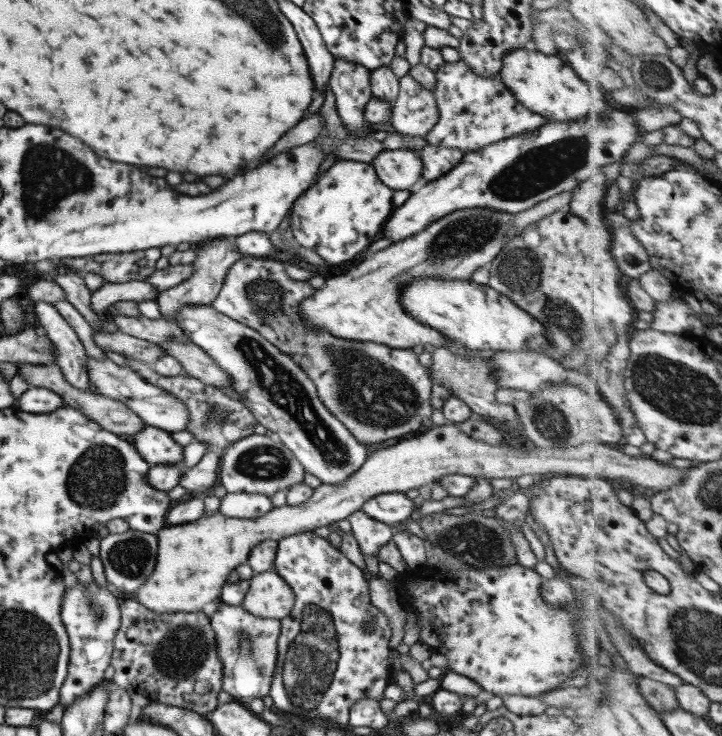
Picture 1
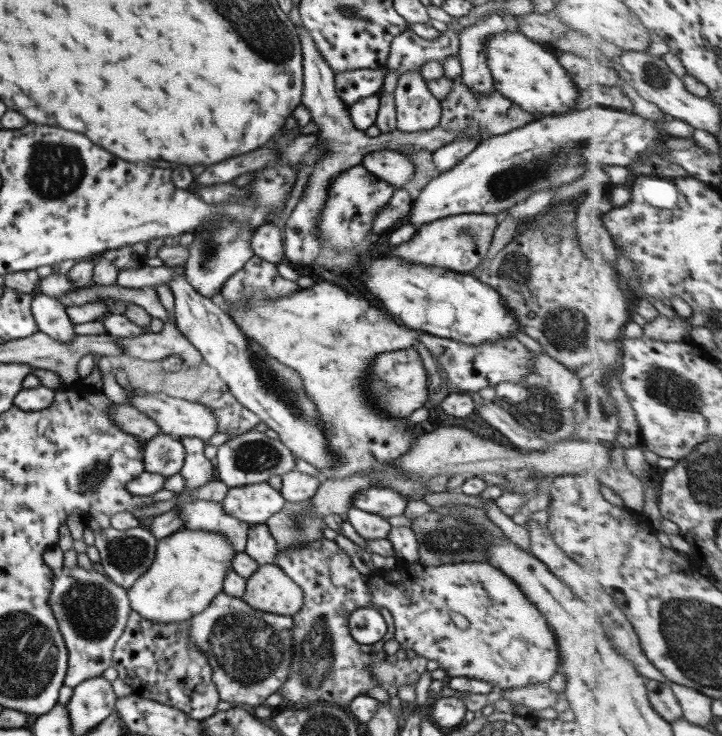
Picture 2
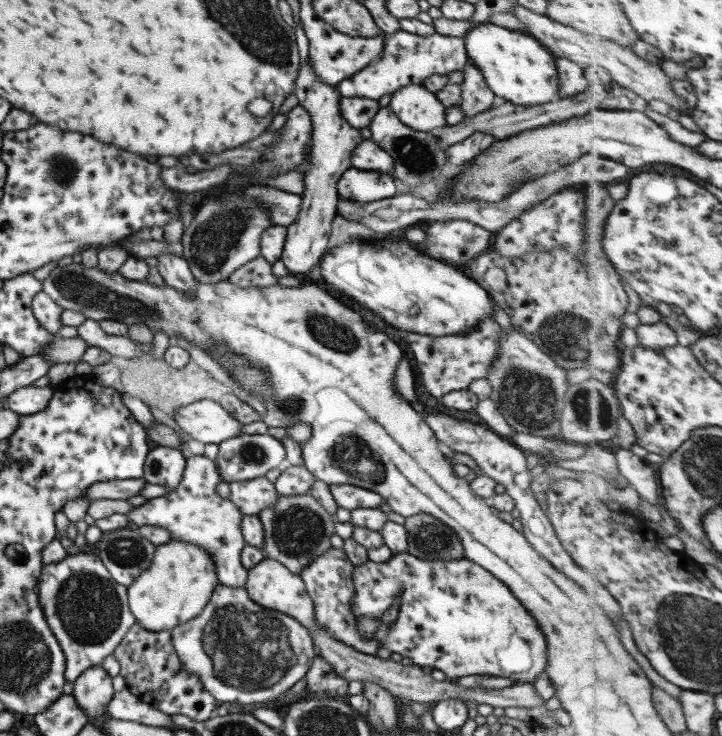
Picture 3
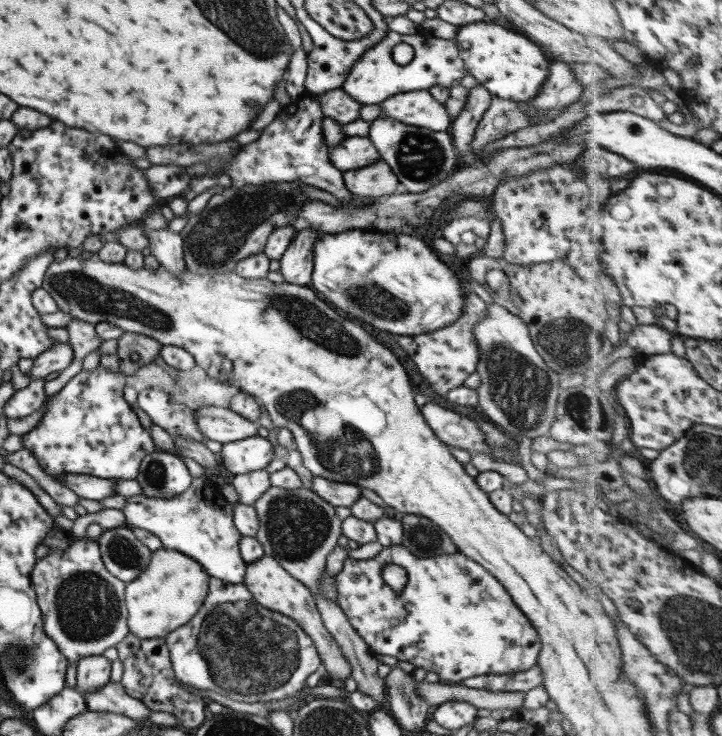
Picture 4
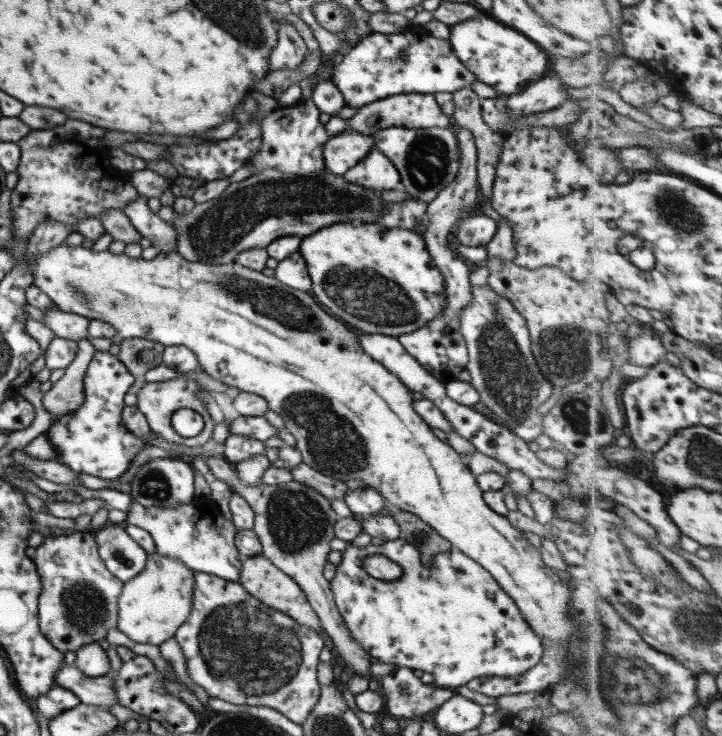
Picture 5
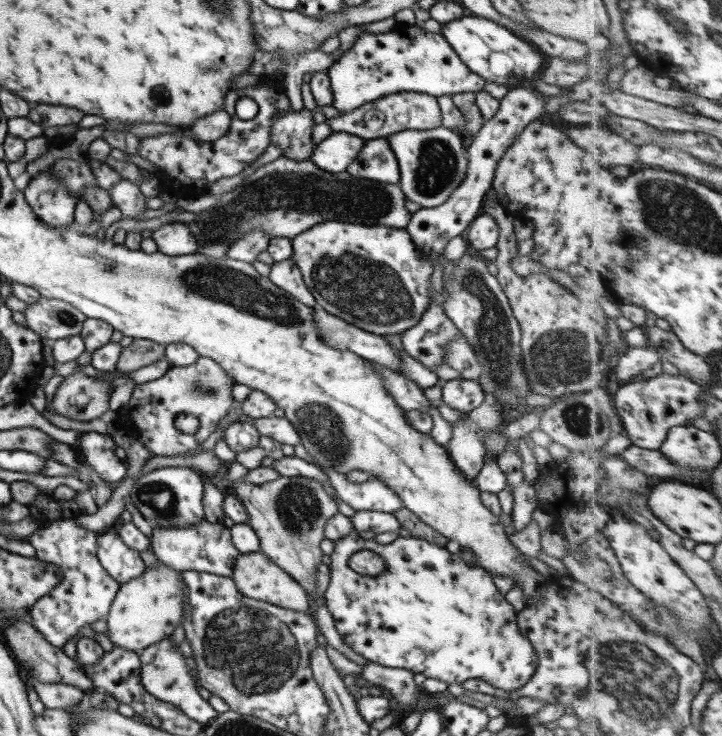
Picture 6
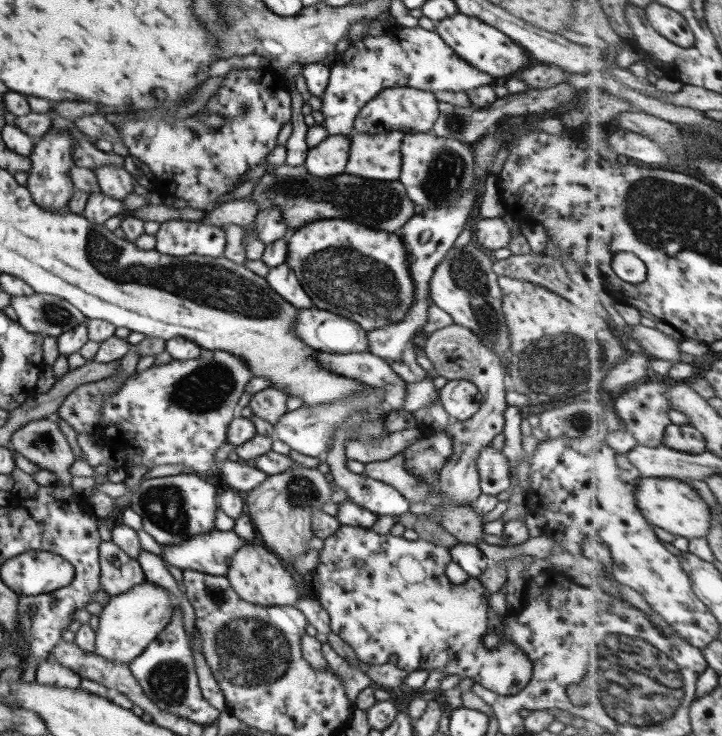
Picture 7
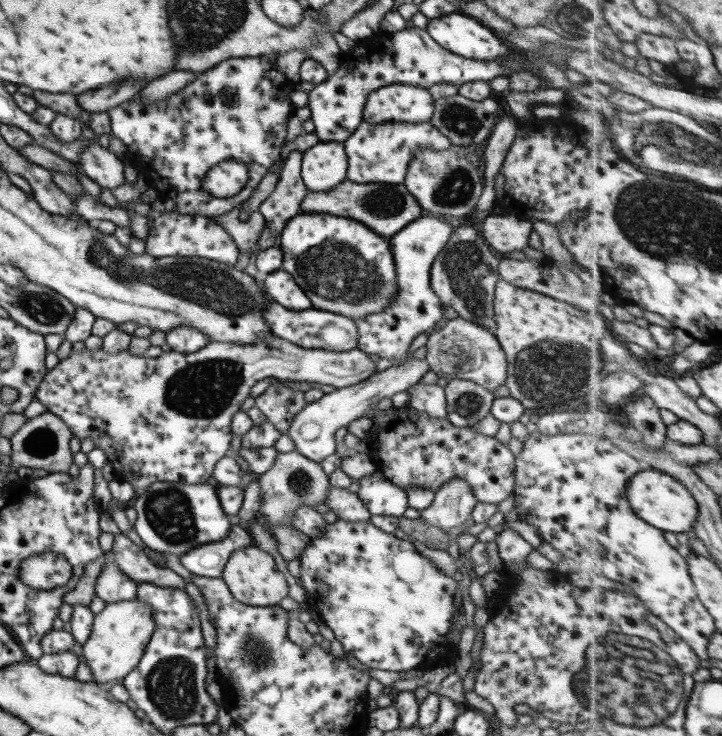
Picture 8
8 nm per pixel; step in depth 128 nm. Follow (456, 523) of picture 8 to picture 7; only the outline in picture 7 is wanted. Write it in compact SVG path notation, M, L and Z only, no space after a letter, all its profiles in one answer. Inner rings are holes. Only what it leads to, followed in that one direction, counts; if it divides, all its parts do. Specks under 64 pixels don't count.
M452 324L438 329L429 335L425 344L425 354L431 360L440 376L448 381L467 380L475 384L483 399L478 409L468 420L453 420L446 427L453 438L453 453L439 470L438 490L444 494L446 506L472 506L481 496L480 479L477 467L479 454L484 446L491 444L496 436L503 434L505 425L504 411L508 385L506 370L501 365L499 356L494 354L471 330L459 324Z

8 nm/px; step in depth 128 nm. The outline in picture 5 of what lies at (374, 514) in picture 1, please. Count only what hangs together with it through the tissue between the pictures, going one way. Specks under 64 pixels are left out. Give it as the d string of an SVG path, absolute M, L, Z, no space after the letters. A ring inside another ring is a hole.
M304 462L298 465L296 469L290 470L290 472L293 474L294 481L320 492L320 494L324 495L330 501L332 499L344 499L344 495L349 490L345 482L330 478L314 470L314 468Z

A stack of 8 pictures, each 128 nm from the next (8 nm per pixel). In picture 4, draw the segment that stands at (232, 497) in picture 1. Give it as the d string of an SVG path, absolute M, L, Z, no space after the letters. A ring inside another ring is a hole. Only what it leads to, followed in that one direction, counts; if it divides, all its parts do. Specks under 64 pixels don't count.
M263 468L246 474L237 474L234 477L229 477L228 481L238 492L238 502L253 506L254 502L270 489L269 475L269 472Z

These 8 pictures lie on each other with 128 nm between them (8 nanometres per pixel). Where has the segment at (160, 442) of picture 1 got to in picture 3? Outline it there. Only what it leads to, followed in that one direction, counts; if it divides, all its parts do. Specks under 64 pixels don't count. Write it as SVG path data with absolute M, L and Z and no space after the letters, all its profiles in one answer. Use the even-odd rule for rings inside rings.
M152 445L143 466L143 477L150 484L158 484L158 486L166 486L168 490L176 490L183 477L185 459L182 451L176 447Z

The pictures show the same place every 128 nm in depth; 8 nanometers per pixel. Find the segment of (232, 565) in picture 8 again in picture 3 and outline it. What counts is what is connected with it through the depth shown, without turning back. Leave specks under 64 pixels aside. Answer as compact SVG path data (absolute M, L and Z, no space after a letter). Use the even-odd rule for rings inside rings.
M265 558L254 568L247 572L247 581L245 589L249 597L266 609L277 610L282 614L290 615L298 620L308 632L313 640L316 653L320 653L323 659L332 665L334 672L342 678L352 681L369 680L384 687L390 694L394 695L398 700L414 700L414 702L428 702L431 706L438 701L443 701L444 696L449 699L466 700L472 699L477 704L490 704L490 706L500 708L518 707L518 708L534 708L542 706L545 700L542 699L534 689L533 683L516 683L511 687L500 690L488 690L486 688L464 688L456 684L454 681L436 681L430 674L424 672L423 667L410 664L404 665L393 659L382 660L376 655L368 655L338 640L332 639L328 632L324 631L318 623L314 614L314 603L307 593L306 585L299 575L290 571L276 560Z

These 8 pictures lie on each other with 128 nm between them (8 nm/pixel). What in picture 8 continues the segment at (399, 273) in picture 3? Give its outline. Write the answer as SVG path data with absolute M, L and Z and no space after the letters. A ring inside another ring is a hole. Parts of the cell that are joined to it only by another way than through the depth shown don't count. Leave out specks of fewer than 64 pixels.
M316 212L298 213L278 236L283 252L282 269L294 277L316 309L351 319L382 313L395 300L398 291L395 254L389 239L351 218Z

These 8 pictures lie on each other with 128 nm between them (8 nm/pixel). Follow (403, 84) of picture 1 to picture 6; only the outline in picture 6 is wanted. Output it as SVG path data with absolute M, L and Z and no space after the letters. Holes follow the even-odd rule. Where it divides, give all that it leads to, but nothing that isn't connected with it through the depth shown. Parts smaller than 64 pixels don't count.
M402 92L367 102L348 114L327 118L326 122L332 127L333 132L347 132L370 141L389 137L390 134L401 130L432 130L441 126L442 117L437 97L430 94Z

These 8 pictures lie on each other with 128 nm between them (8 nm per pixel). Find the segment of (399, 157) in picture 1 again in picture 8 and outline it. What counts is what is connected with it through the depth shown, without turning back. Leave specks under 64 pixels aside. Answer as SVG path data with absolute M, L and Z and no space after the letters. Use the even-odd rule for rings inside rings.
M320 142L302 156L301 177L307 189L324 192L347 178L347 155L342 143Z

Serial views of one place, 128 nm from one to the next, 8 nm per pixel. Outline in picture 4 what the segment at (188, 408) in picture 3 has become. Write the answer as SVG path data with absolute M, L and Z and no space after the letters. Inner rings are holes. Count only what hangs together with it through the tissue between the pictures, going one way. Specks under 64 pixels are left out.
M200 406L195 414L197 429L203 438L222 444L258 435L259 424L220 406Z

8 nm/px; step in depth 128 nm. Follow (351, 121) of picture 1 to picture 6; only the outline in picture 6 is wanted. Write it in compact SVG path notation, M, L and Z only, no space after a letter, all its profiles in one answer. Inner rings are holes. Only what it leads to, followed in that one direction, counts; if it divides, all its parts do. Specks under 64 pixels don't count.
M387 27L383 34L361 34L352 48L326 70L333 95L331 105L343 115L360 108L367 102L374 102L390 94L410 92L439 97L470 92L476 94L484 89L487 81L465 66L441 34L430 33L424 28L421 28L418 34L415 32L414 28L409 28L407 33L400 34Z

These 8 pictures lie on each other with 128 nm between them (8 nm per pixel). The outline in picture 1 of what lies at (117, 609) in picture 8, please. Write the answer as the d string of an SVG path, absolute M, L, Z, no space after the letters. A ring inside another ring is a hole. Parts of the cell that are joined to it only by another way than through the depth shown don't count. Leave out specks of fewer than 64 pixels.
M447 422L441 426L434 426L426 433L412 436L412 438L400 440L399 443L374 451L367 455L365 463L351 474L346 480L339 482L338 485L324 484L313 490L312 497L304 505L274 508L256 518L256 520L246 520L242 518L228 518L218 511L214 516L200 518L195 522L180 524L180 526L165 526L157 535L157 562L148 577L140 588L134 592L134 598L143 604L148 610L155 613L193 613L202 611L206 604L216 600L220 596L223 586L227 583L230 574L236 567L247 563L248 555L252 551L252 546L258 543L273 539L280 541L282 538L296 534L315 531L317 528L330 527L331 523L345 520L355 511L361 510L362 506L370 498L380 494L392 492L406 492L412 489L419 489L422 486L431 486L441 476L447 474L468 475L492 478L511 478L518 479L521 476L532 475L574 475L577 477L601 477L615 481L629 481L642 489L653 489L655 492L668 491L672 487L682 485L687 478L687 469L676 468L661 461L652 459L651 456L630 456L625 454L622 449L607 442L587 442L580 446L568 446L563 448L528 447L521 449L514 447L498 447L477 440L474 435L466 435L460 431L458 424Z

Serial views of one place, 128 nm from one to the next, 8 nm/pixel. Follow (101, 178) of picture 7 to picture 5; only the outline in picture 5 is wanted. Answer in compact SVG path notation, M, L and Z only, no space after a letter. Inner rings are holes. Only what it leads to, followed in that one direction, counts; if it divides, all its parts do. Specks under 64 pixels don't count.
M139 195L136 200L129 202L122 212L130 219L130 222L134 225L134 228L142 235L150 240L160 253L173 252L175 246L177 246L177 230L167 223L166 221L160 219L157 214L154 214L150 207L147 205L148 198L143 195Z

